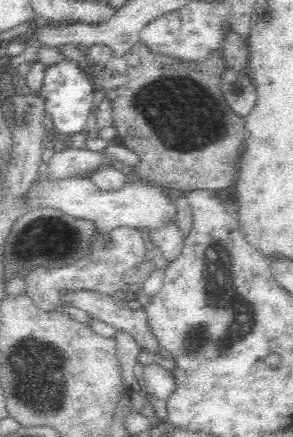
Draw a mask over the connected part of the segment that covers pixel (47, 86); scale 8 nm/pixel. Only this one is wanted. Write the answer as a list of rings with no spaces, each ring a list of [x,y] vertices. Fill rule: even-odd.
[[[65,60],[57,65],[49,66],[45,72],[45,82],[42,87],[43,96],[47,98],[46,113],[53,119],[54,131],[59,134],[69,134],[72,137],[86,130],[89,113],[94,110],[94,87],[91,79],[71,60]]]

